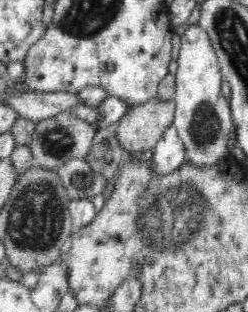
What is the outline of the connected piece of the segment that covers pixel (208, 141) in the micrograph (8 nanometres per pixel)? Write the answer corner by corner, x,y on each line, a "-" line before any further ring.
193,20
181,39
175,75
175,115
173,126
184,145
186,165
211,168
230,155
232,115
221,92
224,80
218,57
208,33

